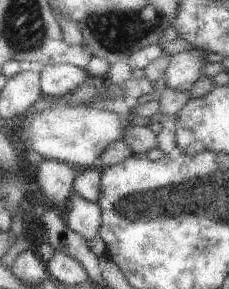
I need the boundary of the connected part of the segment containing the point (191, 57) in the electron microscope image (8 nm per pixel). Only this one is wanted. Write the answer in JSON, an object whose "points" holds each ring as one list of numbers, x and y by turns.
{"points":[[192,47,190,50,171,56,162,78,169,89,190,91,196,81,203,76,203,69,208,63,202,56,208,53]]}

